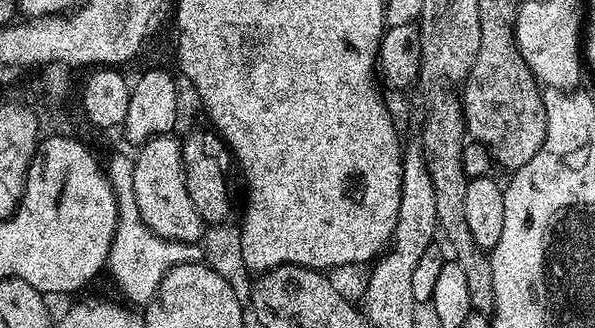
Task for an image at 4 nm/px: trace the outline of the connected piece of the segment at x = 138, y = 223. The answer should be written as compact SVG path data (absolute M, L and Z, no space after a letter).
M128 155L114 156L108 164L110 185L118 203L118 221L116 234L112 238L108 272L114 275L114 284L131 300L131 305L145 306L154 299L158 287L166 273L181 264L192 264L201 261L204 256L203 249L198 244L185 244L175 240L160 238L140 218L136 206L136 194L132 190L130 173L134 171L134 161Z

